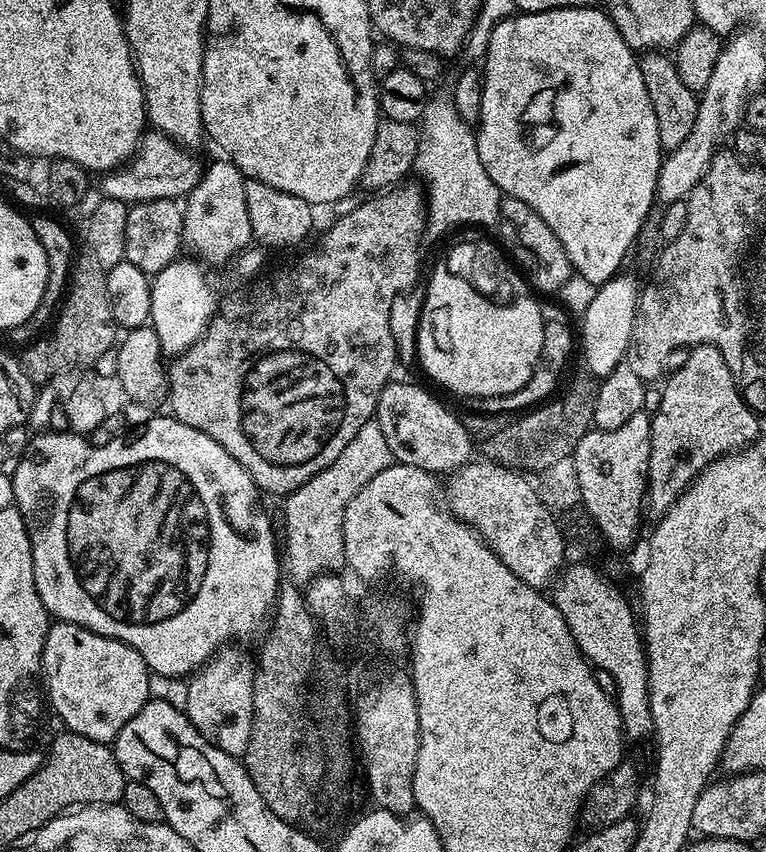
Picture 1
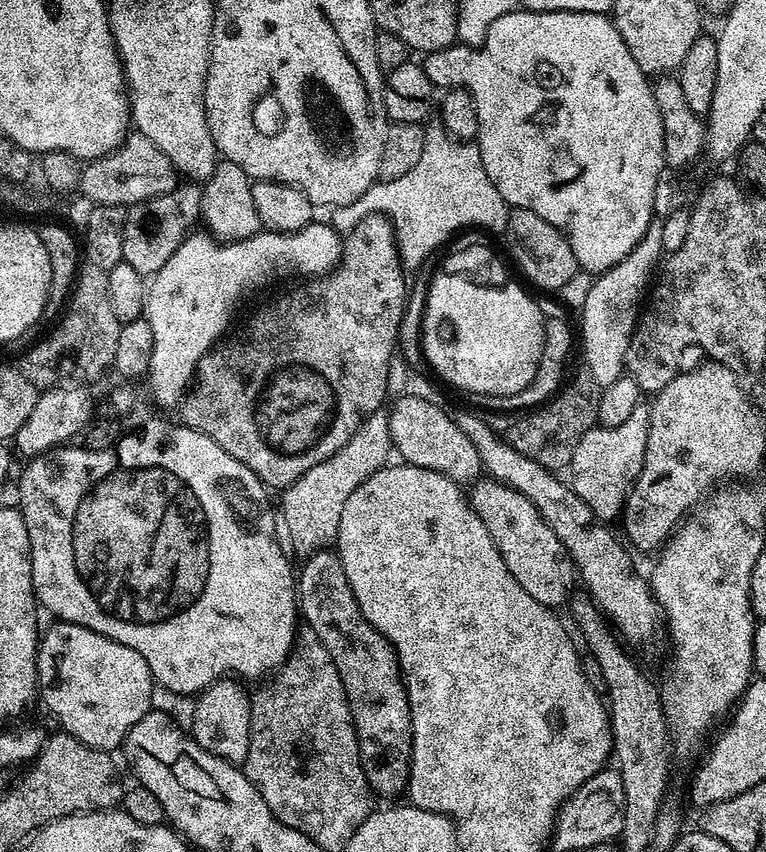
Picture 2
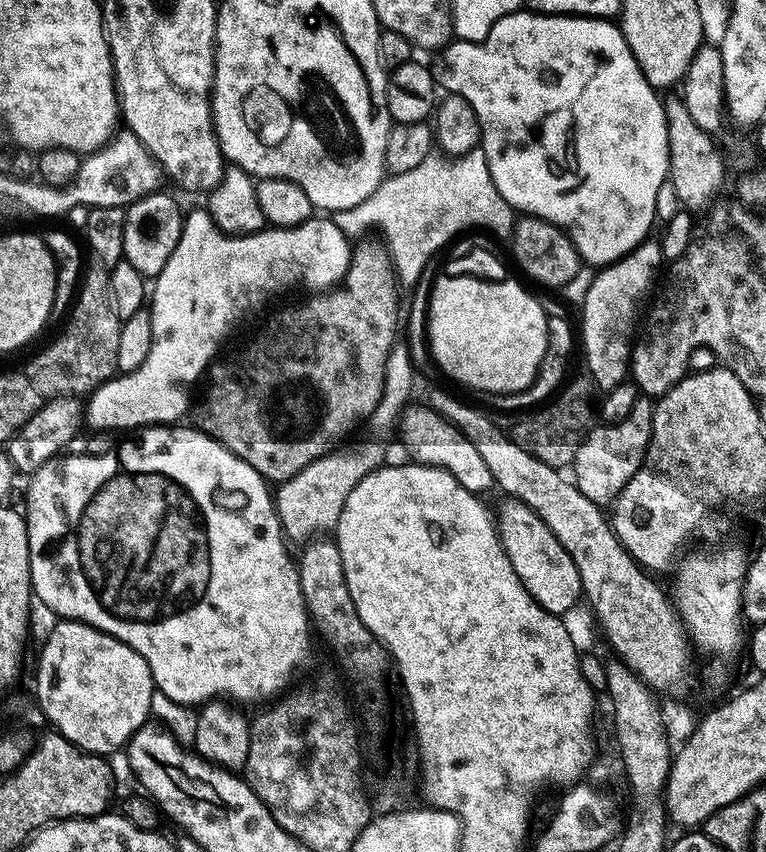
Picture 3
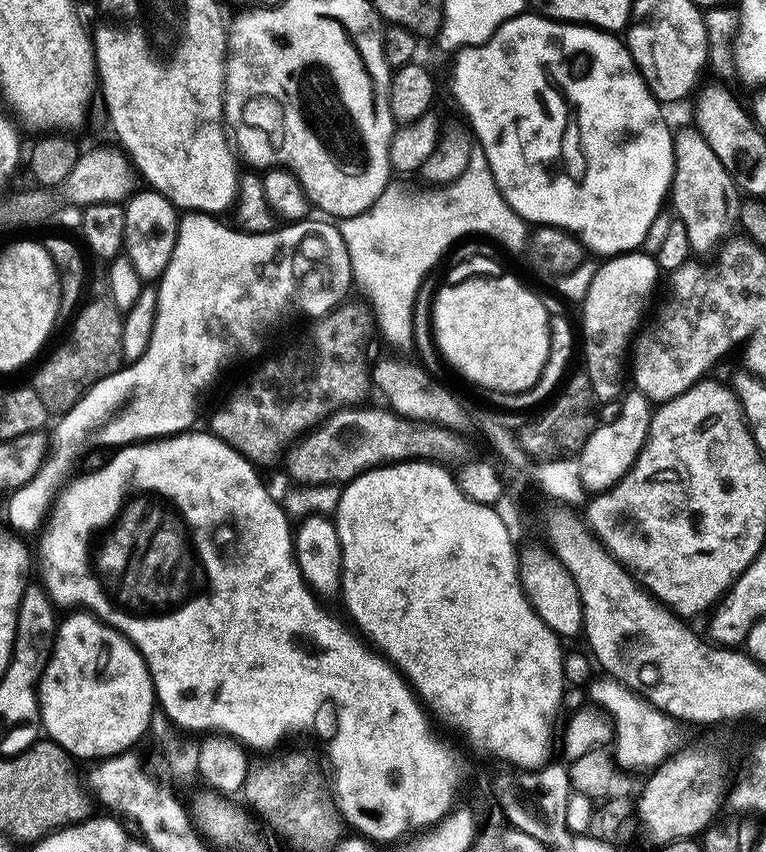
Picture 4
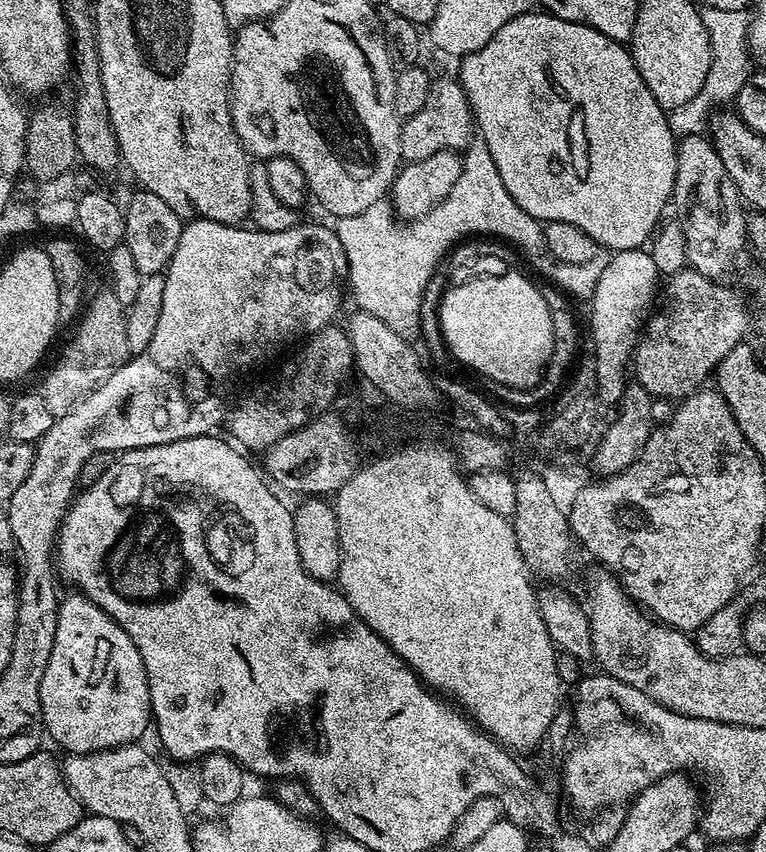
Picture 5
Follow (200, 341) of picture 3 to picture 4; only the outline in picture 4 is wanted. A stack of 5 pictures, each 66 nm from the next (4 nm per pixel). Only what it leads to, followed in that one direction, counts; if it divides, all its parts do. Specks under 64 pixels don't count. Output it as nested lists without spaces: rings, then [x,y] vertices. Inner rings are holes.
[[[185,211],[180,216],[174,254],[158,281],[158,310],[146,354],[99,380],[69,412],[57,419],[60,421],[56,424],[56,430],[51,431],[50,451],[41,468],[28,482],[11,489],[7,523],[17,533],[35,533],[43,525],[58,489],[69,477],[68,471],[78,464],[85,452],[93,448],[127,446],[153,438],[167,438],[189,431],[200,412],[200,395],[215,382],[220,367],[231,356],[248,356],[258,351],[260,335],[271,324],[278,323],[287,308],[304,316],[319,318],[347,297],[344,295],[354,288],[354,281],[346,242],[342,242],[342,234],[335,223],[324,218],[312,219],[288,222],[274,227],[271,232],[250,233],[236,226],[227,228],[220,221],[223,219],[207,212]]]

